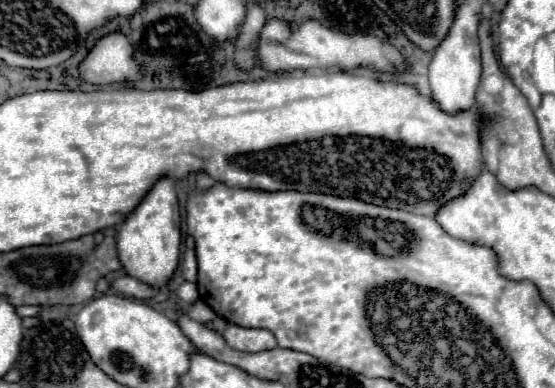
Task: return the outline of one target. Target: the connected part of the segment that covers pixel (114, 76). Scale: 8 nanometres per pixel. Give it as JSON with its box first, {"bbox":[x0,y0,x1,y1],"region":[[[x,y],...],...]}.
{"bbox":[80,34,140,84],"region":[[[110,34],[102,38],[86,60],[80,64],[80,74],[86,82],[108,84],[138,80],[140,68],[132,58],[132,46],[124,34]]]}

